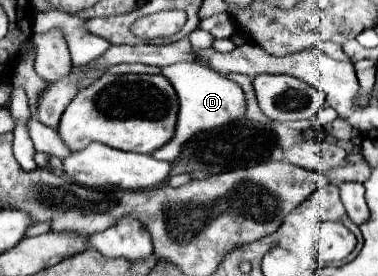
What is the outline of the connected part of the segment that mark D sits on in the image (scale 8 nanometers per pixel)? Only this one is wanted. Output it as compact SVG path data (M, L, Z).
M175 63L169 67L163 67L163 75L173 83L177 95L179 95L179 119L177 119L177 129L173 139L157 149L153 157L163 159L163 161L175 161L181 155L181 149L189 137L203 133L203 131L213 131L217 127L225 127L231 121L243 119L245 115L245 93L243 89L229 81L227 77L219 75L217 71L201 65L201 63Z

